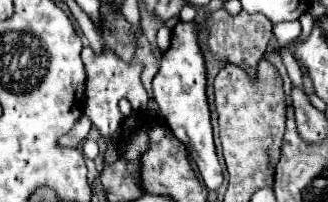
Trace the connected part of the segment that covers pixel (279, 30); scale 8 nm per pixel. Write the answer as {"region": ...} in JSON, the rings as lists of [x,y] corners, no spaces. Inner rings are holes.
{"region":[[[287,21],[287,23],[275,23],[273,33],[279,39],[279,47],[285,47],[291,39],[297,39],[301,35],[301,23],[299,21]]]}

